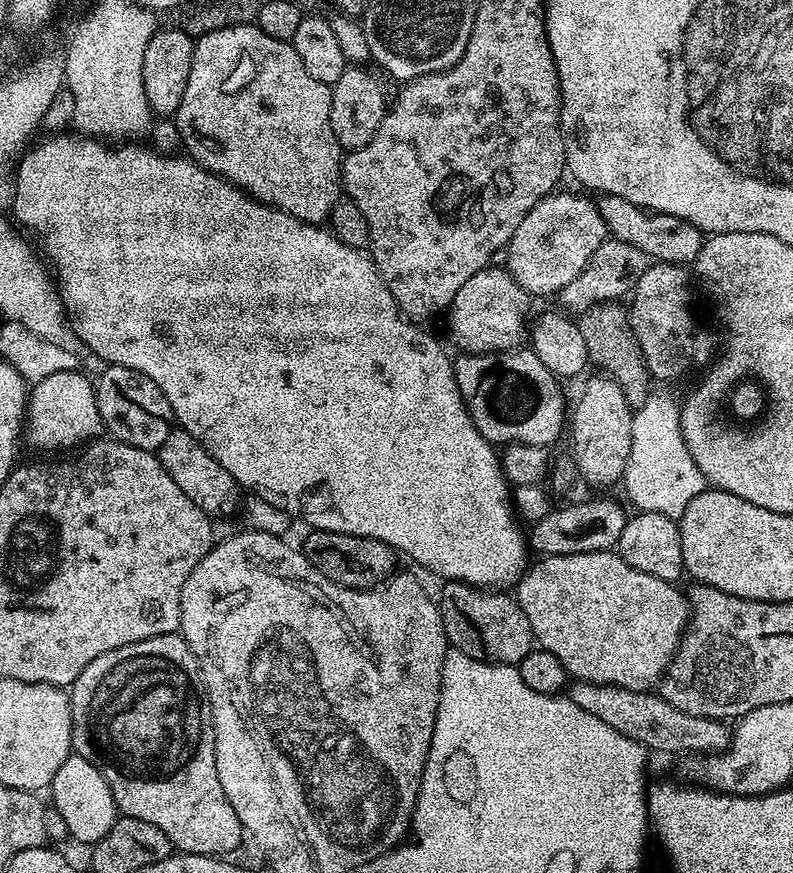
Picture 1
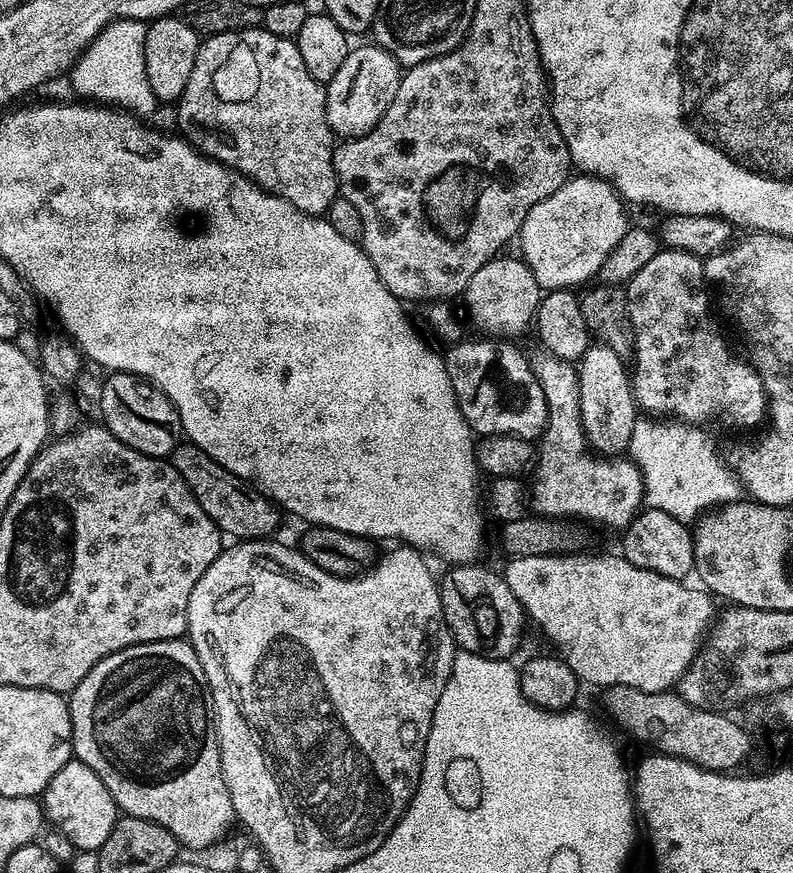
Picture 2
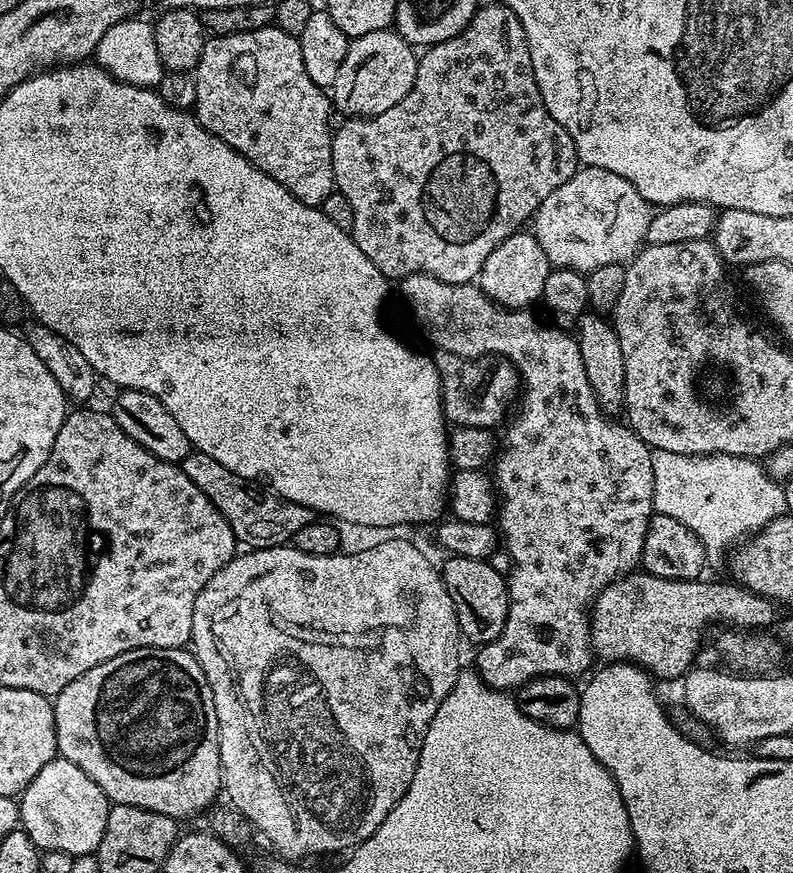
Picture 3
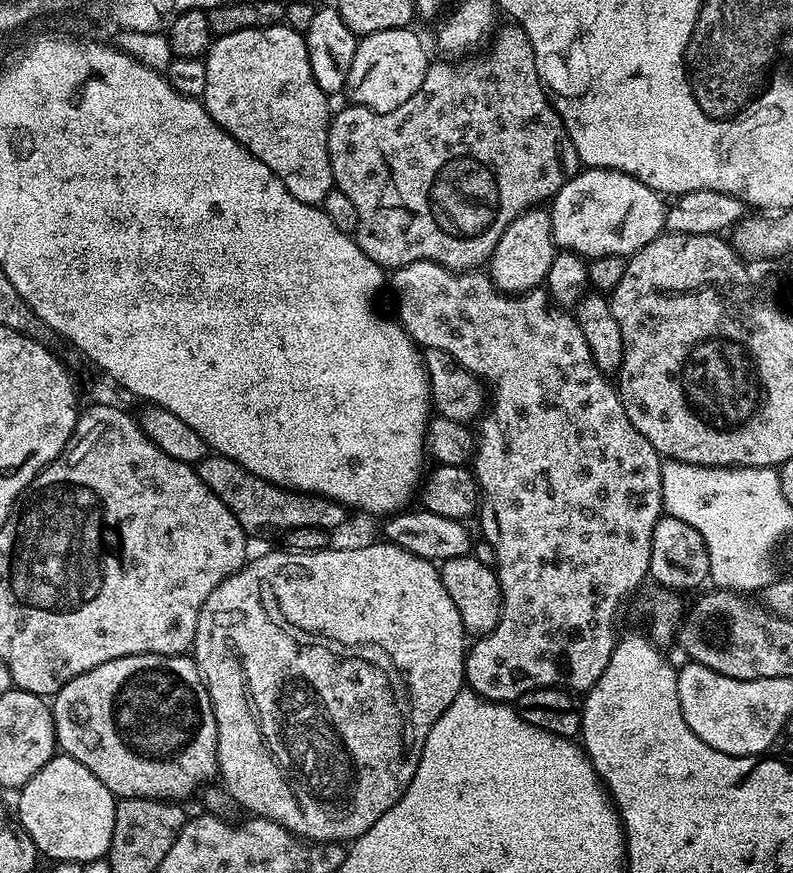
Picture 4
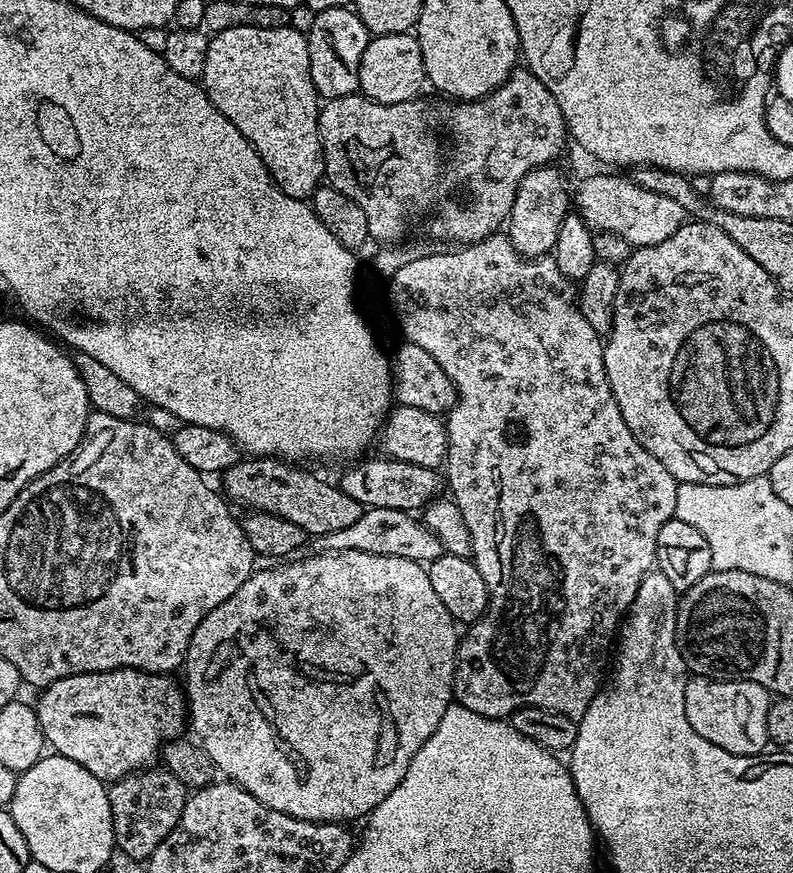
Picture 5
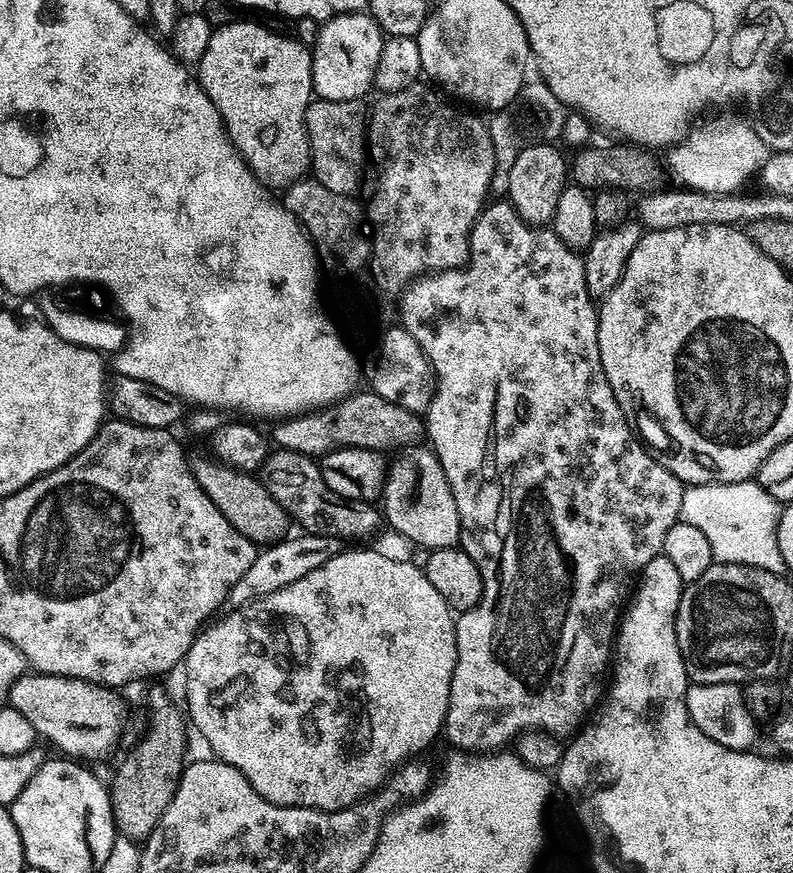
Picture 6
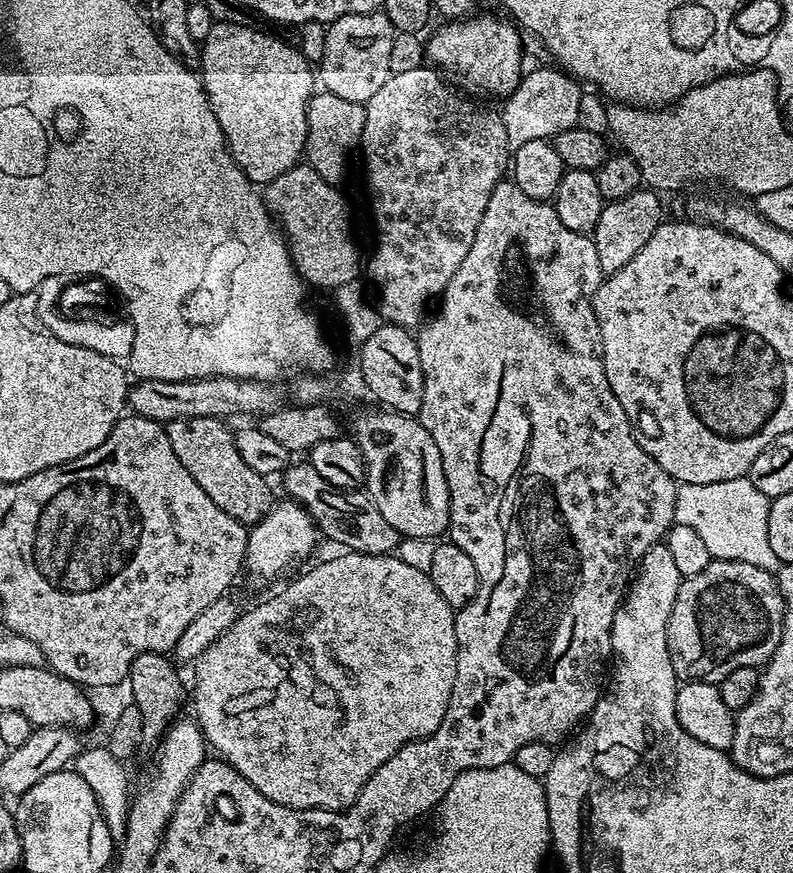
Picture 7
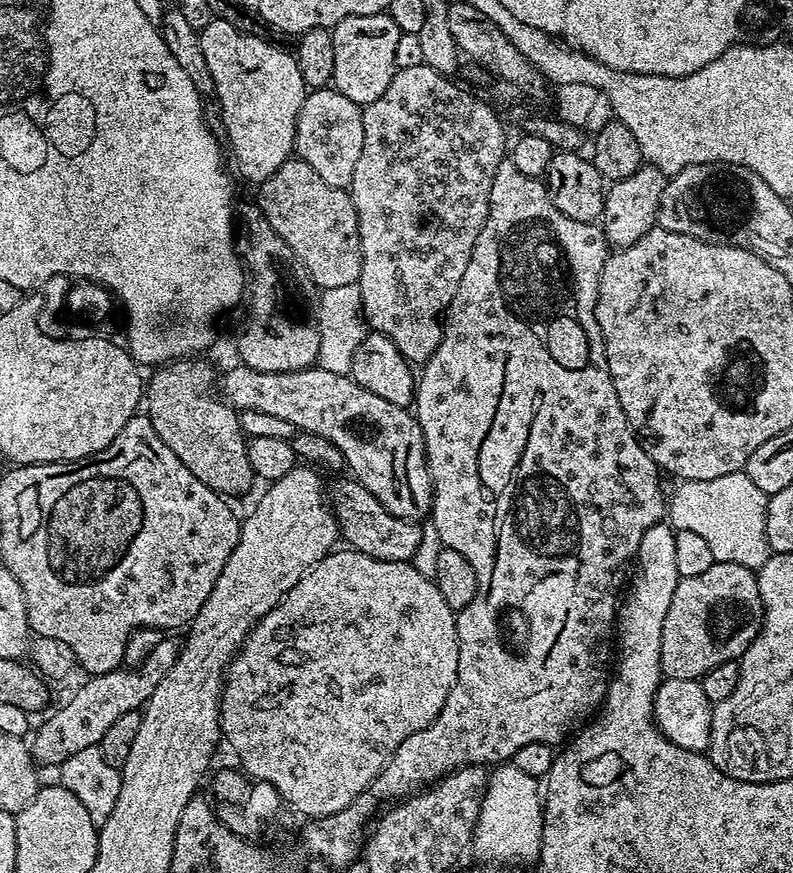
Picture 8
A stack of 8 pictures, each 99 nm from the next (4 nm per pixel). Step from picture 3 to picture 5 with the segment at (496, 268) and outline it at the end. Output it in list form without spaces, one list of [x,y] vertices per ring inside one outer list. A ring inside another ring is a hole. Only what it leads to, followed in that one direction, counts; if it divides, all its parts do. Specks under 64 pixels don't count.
[[[556,166],[535,168],[534,170],[530,170],[530,174],[526,174],[526,178],[522,178],[522,182],[514,194],[514,206],[510,210],[506,221],[507,238],[514,246],[514,250],[518,250],[521,256],[535,258],[549,255],[554,246],[554,242],[558,238],[558,226],[562,222],[562,218],[566,218],[569,214],[570,184],[568,188],[567,182],[564,181],[563,174],[556,169]]]

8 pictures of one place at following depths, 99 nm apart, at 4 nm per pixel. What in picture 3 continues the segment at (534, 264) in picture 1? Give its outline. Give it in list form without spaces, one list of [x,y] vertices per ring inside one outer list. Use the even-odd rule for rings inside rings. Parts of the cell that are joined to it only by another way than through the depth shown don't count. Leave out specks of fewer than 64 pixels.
[[[581,167],[571,176],[542,206],[537,210],[530,228],[536,241],[542,246],[549,265],[556,268],[569,268],[572,272],[587,274],[598,266],[624,264],[640,251],[648,238],[648,227],[654,215],[653,205],[649,204],[642,194],[626,178],[618,174],[610,174],[610,170]]]

